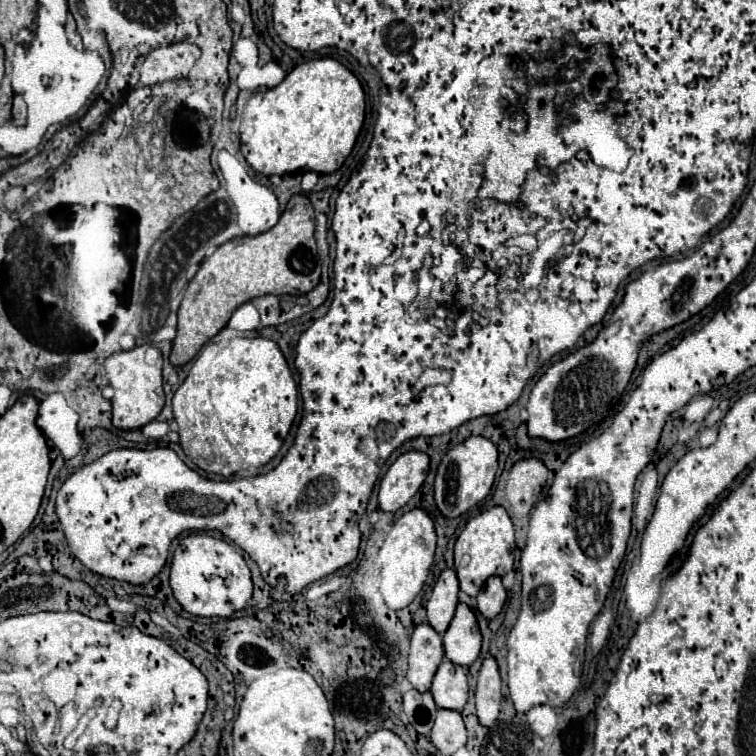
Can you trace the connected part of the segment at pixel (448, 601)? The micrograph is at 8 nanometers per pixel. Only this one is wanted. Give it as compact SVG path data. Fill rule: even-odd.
M444 569L442 575L438 577L434 589L432 589L432 597L426 605L428 611L428 621L430 625L438 631L444 633L454 617L456 605L458 605L458 577L454 573L454 569Z

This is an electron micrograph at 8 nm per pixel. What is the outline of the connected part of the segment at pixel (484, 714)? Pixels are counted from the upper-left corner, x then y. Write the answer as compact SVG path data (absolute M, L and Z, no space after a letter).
M488 655L482 661L482 669L478 675L478 689L476 689L476 709L478 721L486 727L492 727L502 703L502 681L498 671L498 661Z

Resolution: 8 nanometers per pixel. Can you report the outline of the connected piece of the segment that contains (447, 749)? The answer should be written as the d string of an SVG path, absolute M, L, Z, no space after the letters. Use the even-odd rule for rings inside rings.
M438 709L432 733L432 743L446 755L452 755L466 743L466 727L462 713L454 713L452 709Z

